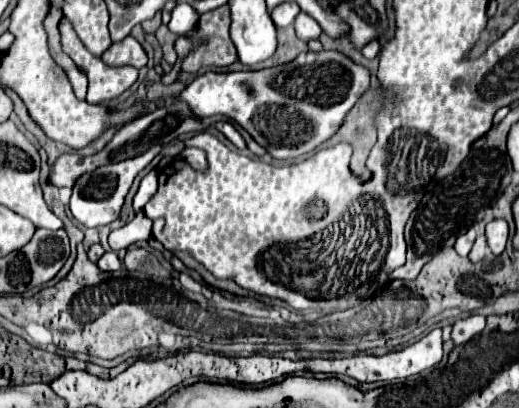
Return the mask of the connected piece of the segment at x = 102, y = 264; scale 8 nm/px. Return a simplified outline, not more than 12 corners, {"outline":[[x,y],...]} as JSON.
{"outline":[[105,251],[97,261],[101,271],[117,271],[119,257],[113,251]]}

